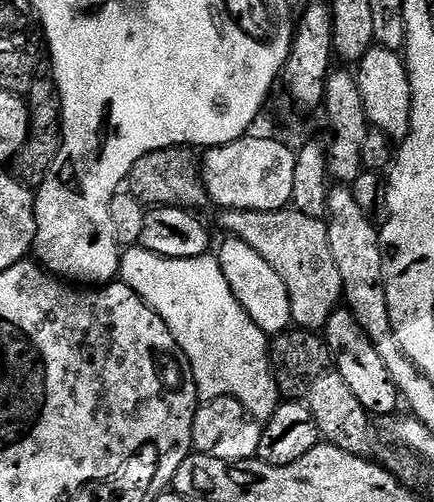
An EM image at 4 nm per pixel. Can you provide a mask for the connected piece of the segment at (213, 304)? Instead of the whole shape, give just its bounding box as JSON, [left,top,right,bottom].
[124,246,280,419]

